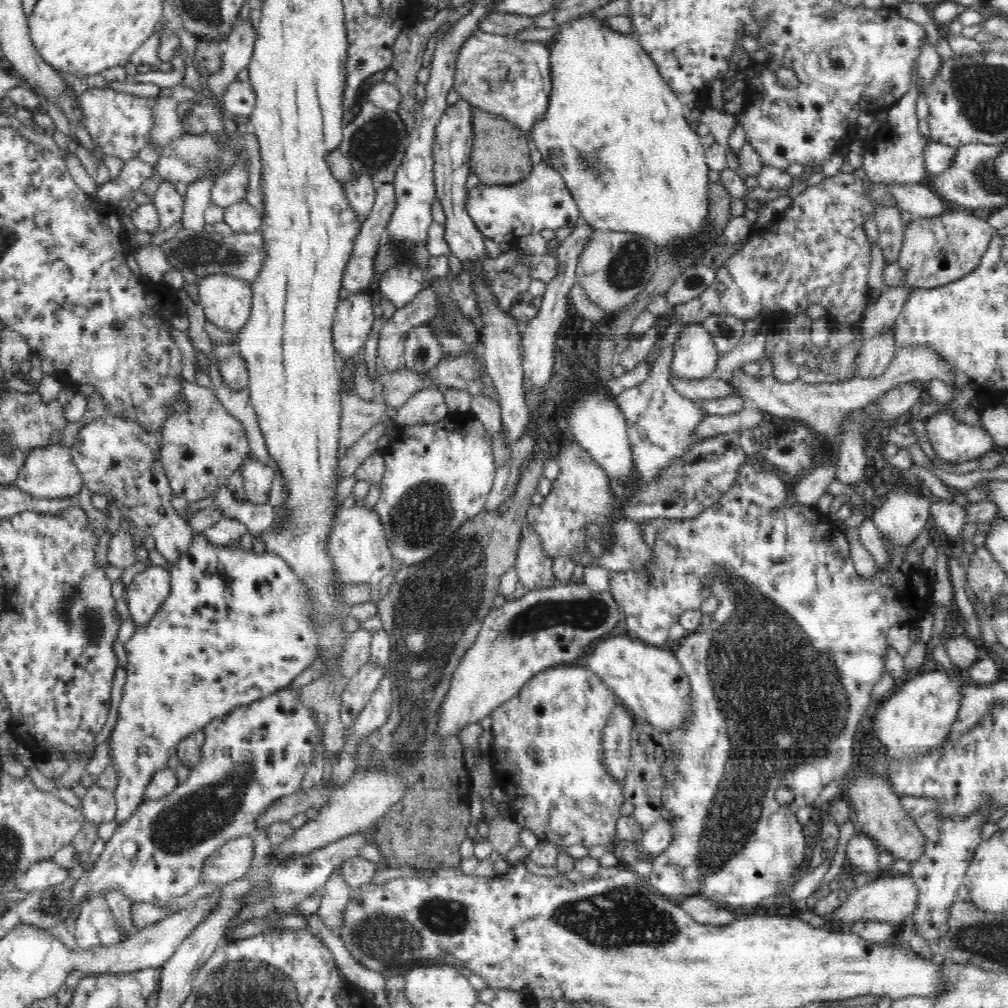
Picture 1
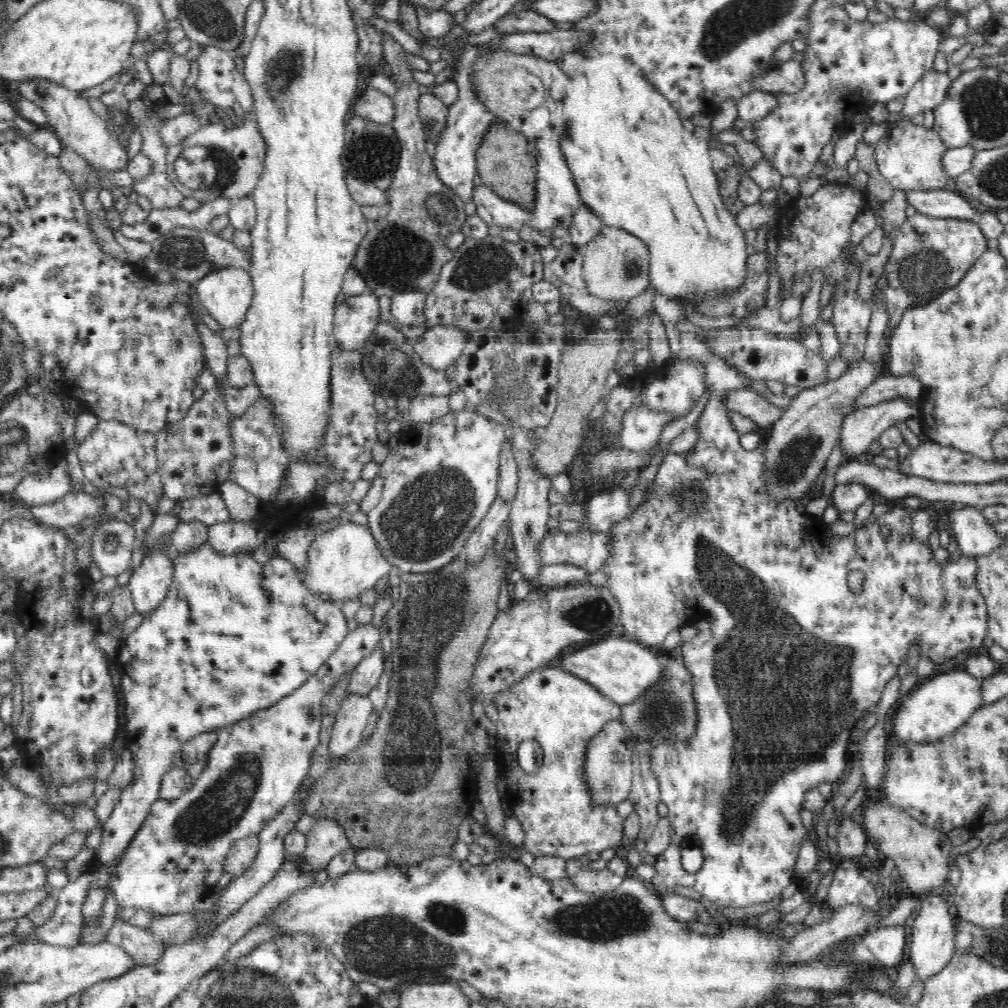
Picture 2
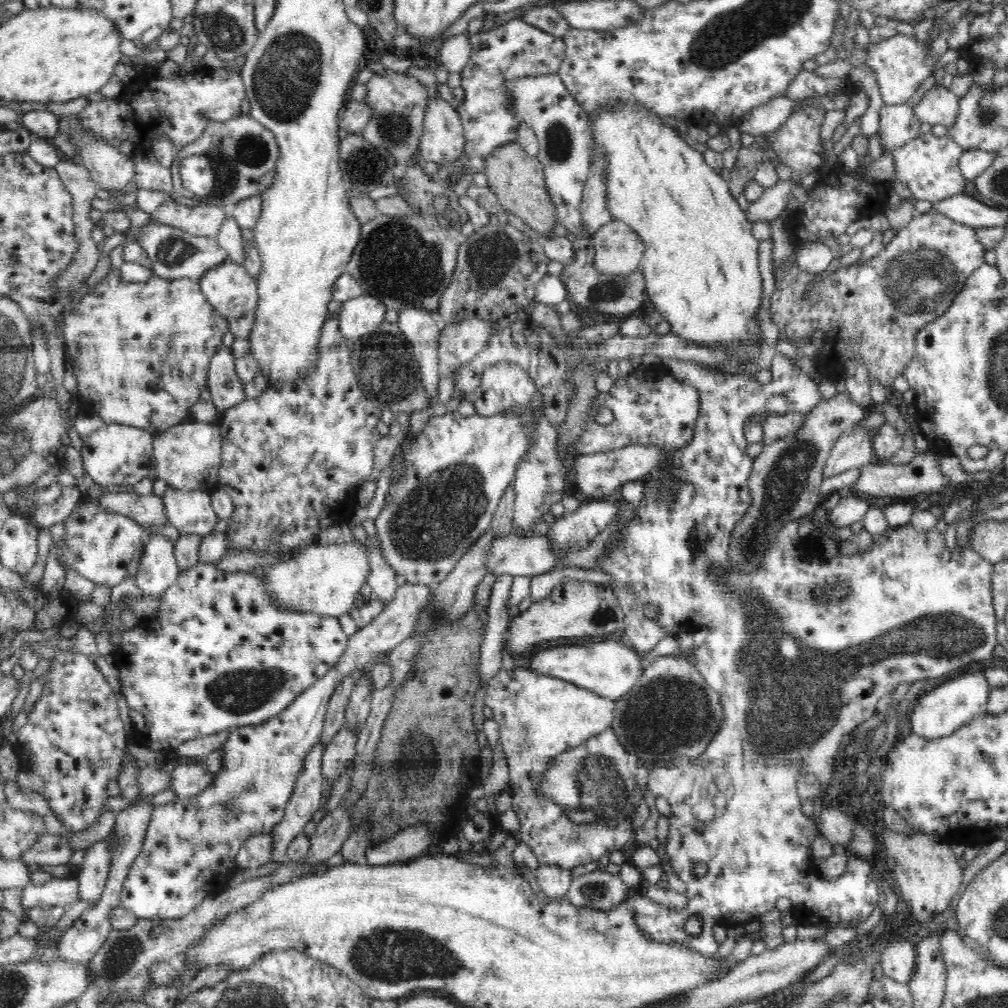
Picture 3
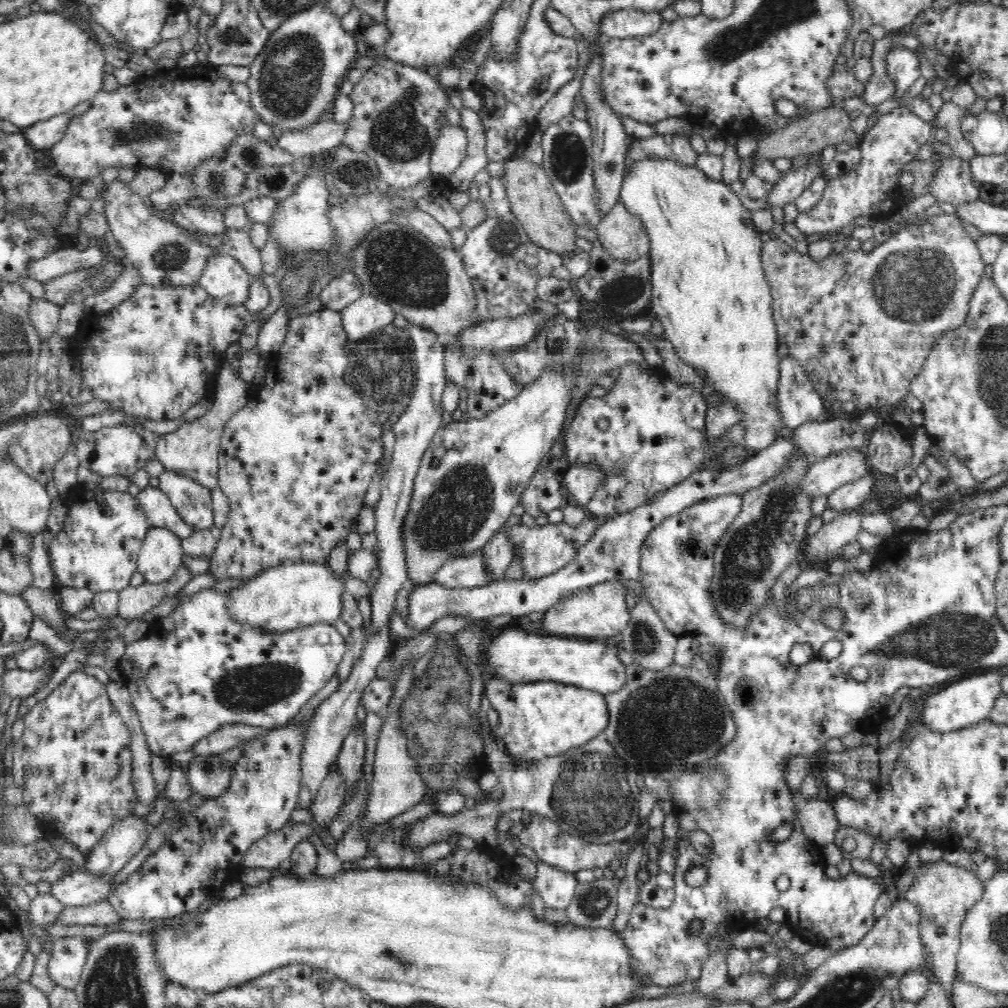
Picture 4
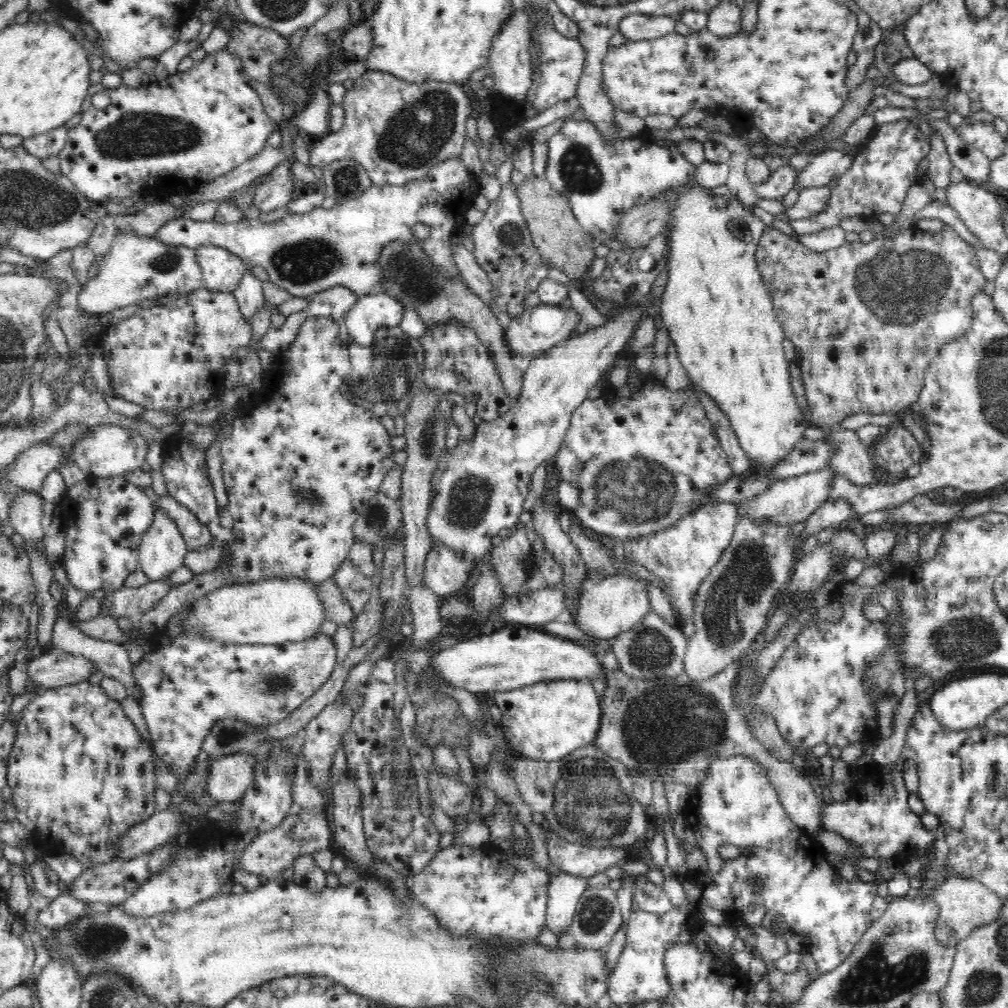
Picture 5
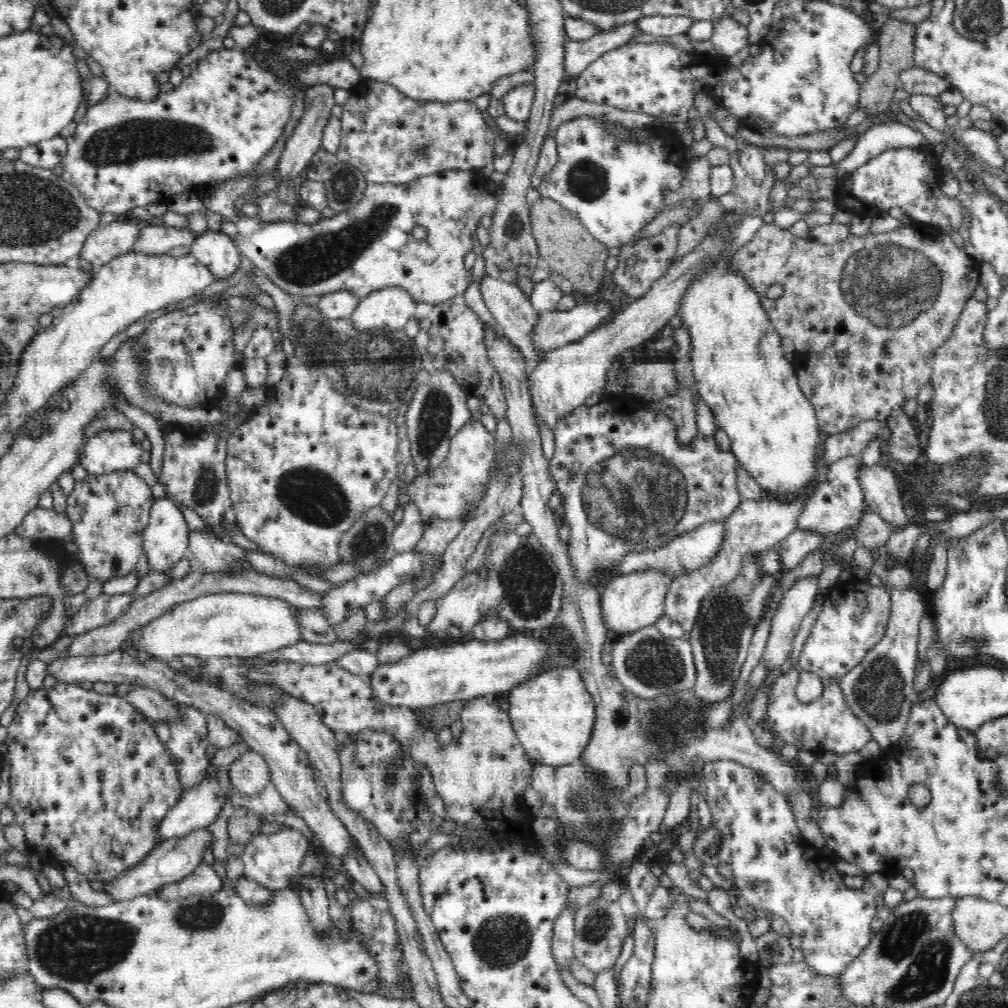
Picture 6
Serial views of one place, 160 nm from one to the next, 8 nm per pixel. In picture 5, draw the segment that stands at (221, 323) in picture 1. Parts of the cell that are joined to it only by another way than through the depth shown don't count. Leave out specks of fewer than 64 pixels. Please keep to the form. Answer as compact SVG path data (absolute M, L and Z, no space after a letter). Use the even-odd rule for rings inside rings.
M200 246L197 261L203 273L203 288L211 291L236 290L246 272L246 262L221 246Z

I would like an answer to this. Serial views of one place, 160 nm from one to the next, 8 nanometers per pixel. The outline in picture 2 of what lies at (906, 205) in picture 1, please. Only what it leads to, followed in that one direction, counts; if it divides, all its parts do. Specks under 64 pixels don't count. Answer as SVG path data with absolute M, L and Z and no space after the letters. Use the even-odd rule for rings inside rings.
M951 187L932 190L905 191L907 203L918 213L933 217L978 220L983 213L974 209L966 197L954 192Z

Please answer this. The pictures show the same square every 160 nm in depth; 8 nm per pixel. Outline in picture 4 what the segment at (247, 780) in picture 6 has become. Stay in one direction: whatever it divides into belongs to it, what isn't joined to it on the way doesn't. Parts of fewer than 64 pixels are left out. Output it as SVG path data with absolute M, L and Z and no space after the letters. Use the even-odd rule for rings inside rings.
M216 754L196 755L185 768L188 786L206 798L220 796L232 780L232 764Z

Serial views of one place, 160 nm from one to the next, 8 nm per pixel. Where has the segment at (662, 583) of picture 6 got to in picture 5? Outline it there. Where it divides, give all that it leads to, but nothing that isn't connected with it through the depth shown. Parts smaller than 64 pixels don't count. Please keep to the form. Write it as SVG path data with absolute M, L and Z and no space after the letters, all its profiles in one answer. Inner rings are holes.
M616 574L602 578L596 585L588 586L581 592L578 612L570 619L588 635L604 640L615 638L638 624L652 610L646 587L646 579L640 577Z

